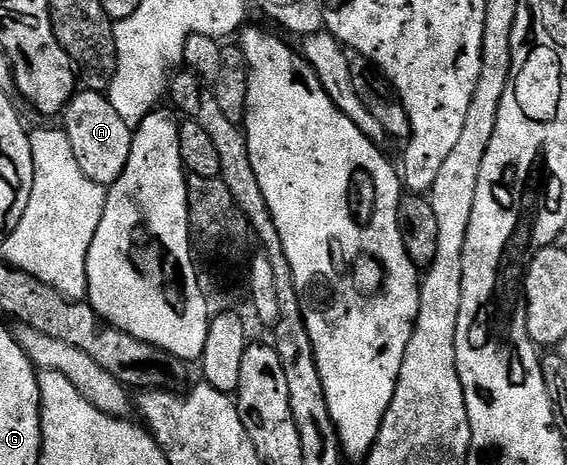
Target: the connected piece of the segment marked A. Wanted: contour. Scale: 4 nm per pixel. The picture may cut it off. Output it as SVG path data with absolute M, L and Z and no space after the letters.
M90 90L76 91L62 113L62 120L61 128L67 133L69 146L73 146L73 155L77 158L77 163L81 166L81 171L85 177L104 186L115 184L117 178L121 178L121 174L129 162L129 150L133 146L132 125L127 124L125 118L121 118L121 114L117 114L117 110L113 110L110 99L104 93Z

